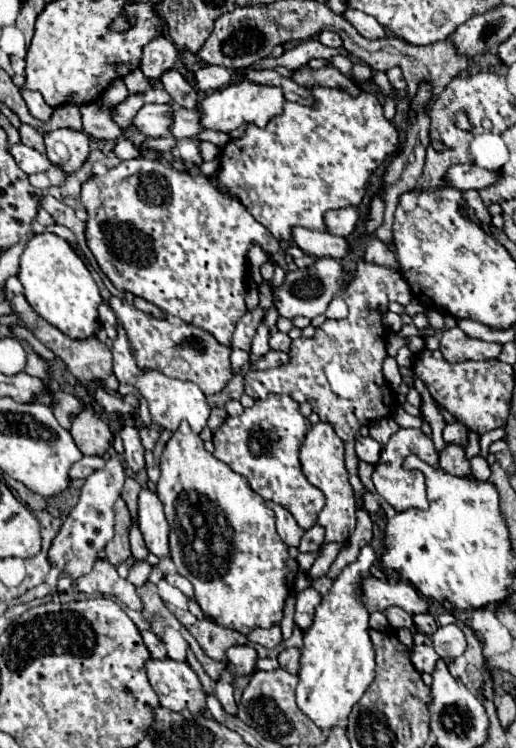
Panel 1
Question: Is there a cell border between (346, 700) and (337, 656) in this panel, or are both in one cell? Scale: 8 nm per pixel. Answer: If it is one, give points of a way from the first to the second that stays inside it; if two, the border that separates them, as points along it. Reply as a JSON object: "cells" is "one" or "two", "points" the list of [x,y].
{"cells":"one","points":[[345,698]]}

